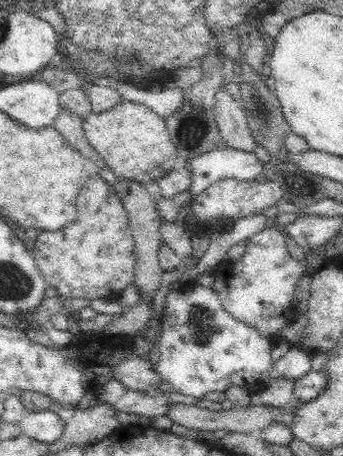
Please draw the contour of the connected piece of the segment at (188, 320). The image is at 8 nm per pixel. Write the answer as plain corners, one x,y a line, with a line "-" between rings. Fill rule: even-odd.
201,284
187,291
171,290
168,292
168,308
163,311
161,321
162,335
161,356
157,363
156,372
163,381
171,383
171,387
178,393
183,393
195,398
204,398
213,392
225,392
229,386
235,385
246,389
248,395
257,393
273,378
285,377
293,381
301,379
312,371
311,358
305,353
291,348
278,362
271,360
272,344
270,339
264,337
253,326
249,326
237,318
233,318
229,310
223,308
219,294
211,287

